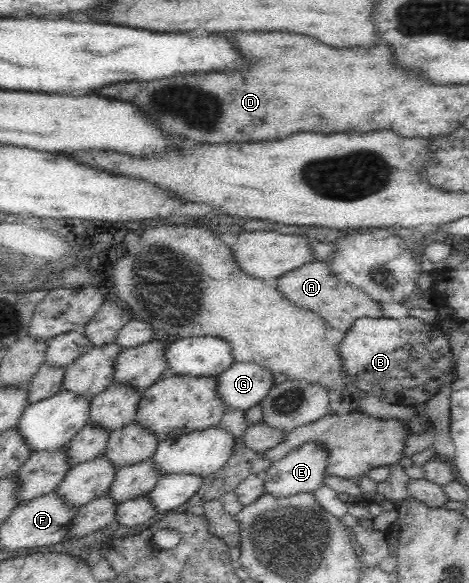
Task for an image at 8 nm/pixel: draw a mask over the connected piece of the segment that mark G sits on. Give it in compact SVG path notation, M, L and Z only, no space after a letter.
M232 363L215 375L215 392L225 408L246 411L271 389L272 373L255 363Z

